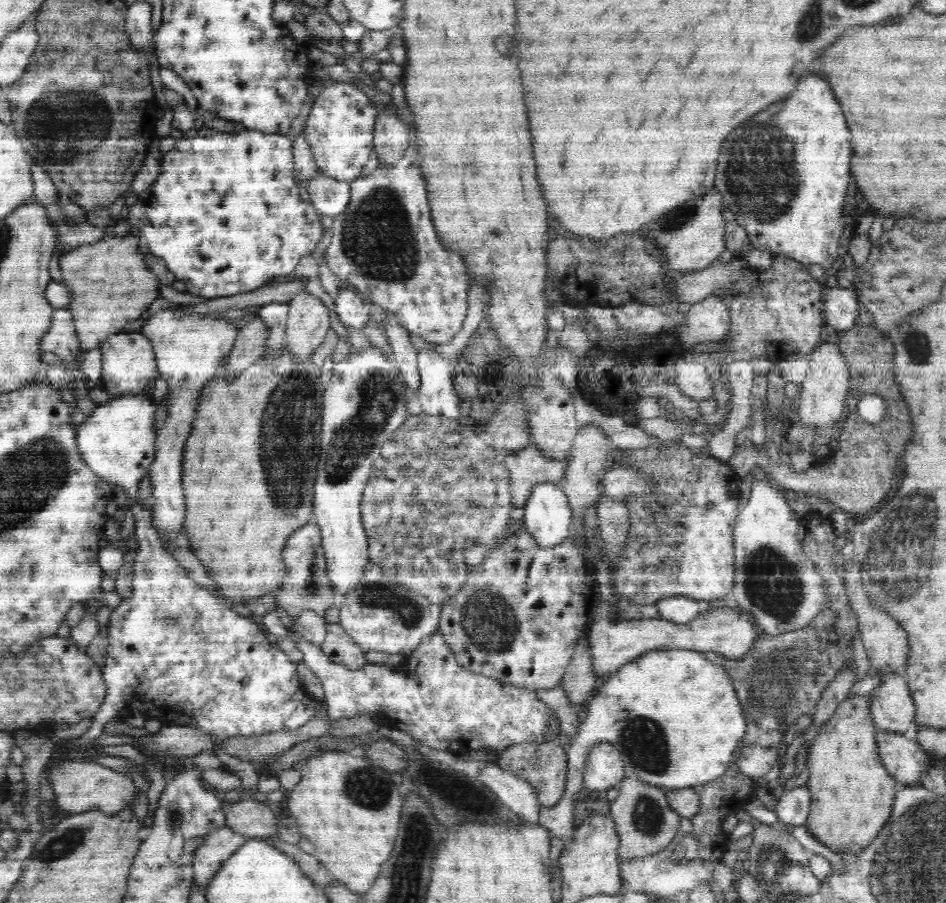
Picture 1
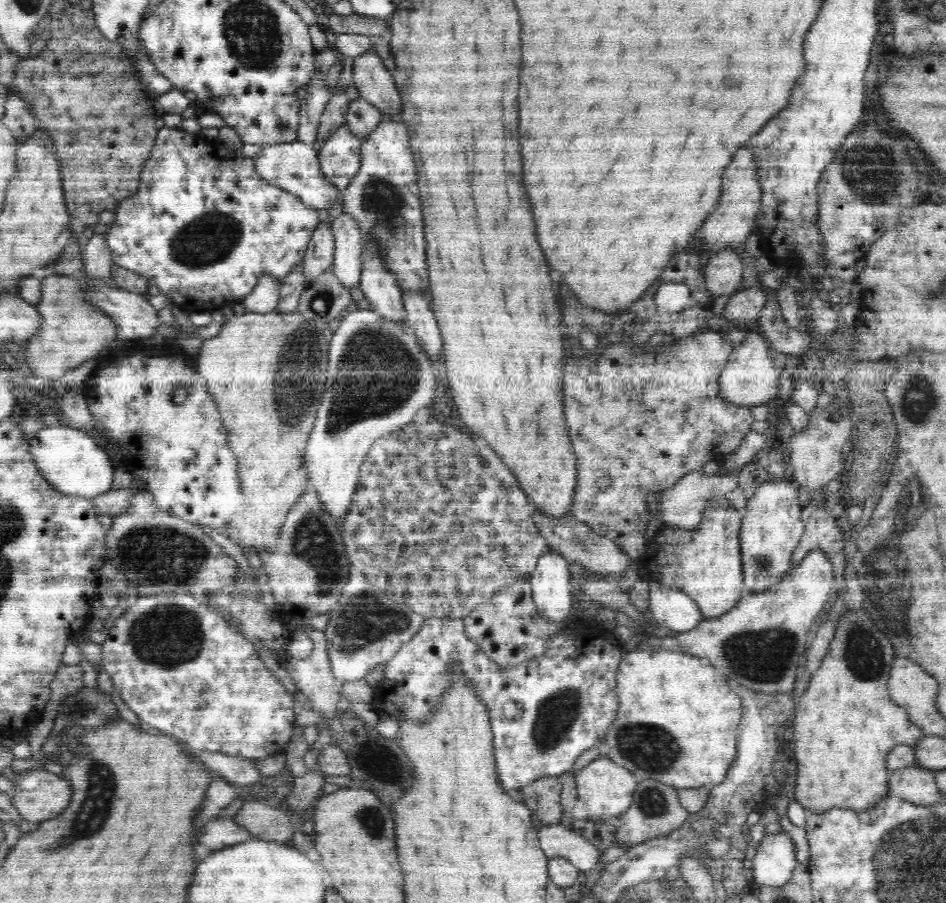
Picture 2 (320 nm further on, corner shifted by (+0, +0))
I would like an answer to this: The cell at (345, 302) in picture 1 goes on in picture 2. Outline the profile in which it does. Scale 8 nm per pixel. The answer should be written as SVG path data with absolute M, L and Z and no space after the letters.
M341 213L331 221L335 239L333 267L336 278L344 287L358 287L361 277L363 235L360 225L350 214Z

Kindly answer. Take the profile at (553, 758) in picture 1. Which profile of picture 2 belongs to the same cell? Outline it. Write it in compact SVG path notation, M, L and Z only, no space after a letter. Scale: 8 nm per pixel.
M542 776L528 786L519 789L524 801L533 803L537 808L536 818L543 826L559 823L562 818L560 794L562 794L562 780L556 776Z

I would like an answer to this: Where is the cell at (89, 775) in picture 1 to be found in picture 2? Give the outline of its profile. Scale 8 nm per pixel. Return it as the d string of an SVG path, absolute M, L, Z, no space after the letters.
M49 766L34 772L40 786L30 792L14 790L11 802L24 820L33 823L56 818L70 804L72 783L64 775L49 771Z

